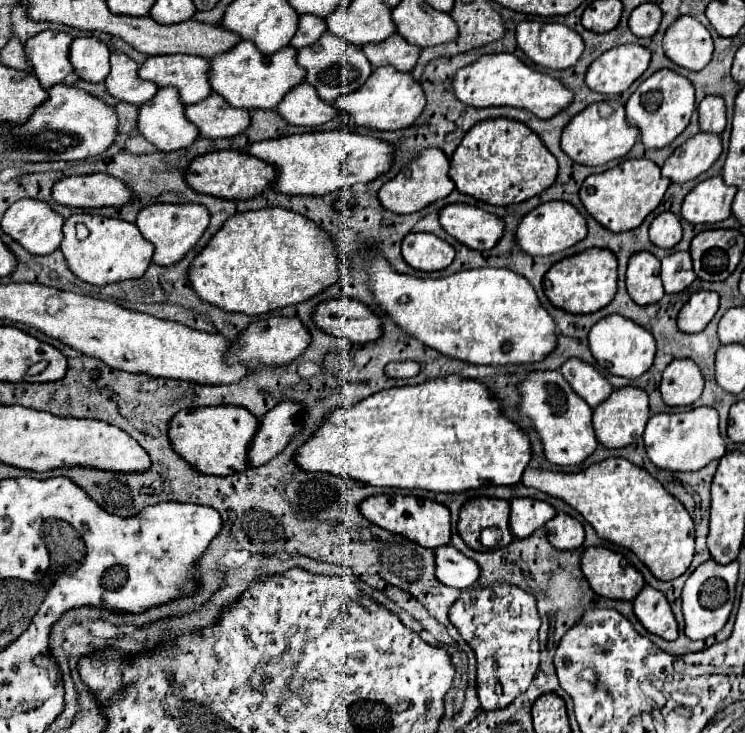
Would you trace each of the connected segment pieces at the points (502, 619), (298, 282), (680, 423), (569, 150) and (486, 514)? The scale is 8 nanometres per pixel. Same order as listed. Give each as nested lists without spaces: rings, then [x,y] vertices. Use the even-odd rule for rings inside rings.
[[[496,582],[486,588],[472,586],[460,594],[460,598],[454,602],[454,606],[450,608],[448,614],[450,614],[450,622],[456,626],[460,636],[476,652],[476,660],[478,660],[476,688],[478,688],[478,698],[480,698],[480,704],[484,706],[484,710],[498,710],[498,708],[510,706],[520,694],[524,694],[528,690],[528,686],[534,680],[534,674],[538,670],[538,664],[540,664],[540,650],[538,650],[540,616],[536,610],[534,596],[516,586],[510,586],[506,582]],[[500,694],[504,696],[504,700],[502,700],[504,706],[496,706],[496,700],[500,702],[500,698],[496,698],[496,696],[500,696]]]
[[[264,208],[228,218],[188,268],[188,286],[202,302],[248,316],[298,304],[340,280],[340,254],[314,222],[286,208]]]
[[[706,406],[688,412],[650,416],[644,430],[644,446],[652,464],[674,472],[698,472],[726,454],[724,440],[718,432],[718,412]]]
[[[594,102],[578,112],[562,130],[562,150],[578,164],[604,166],[610,160],[622,158],[638,140],[638,128],[626,124],[622,102]]]
[[[474,498],[468,500],[462,510],[460,510],[460,520],[458,520],[458,534],[462,540],[472,548],[472,550],[488,550],[480,542],[480,534],[488,526],[496,526],[502,530],[502,538],[496,548],[508,546],[514,536],[510,532],[510,504],[506,500],[496,500],[496,498]]]

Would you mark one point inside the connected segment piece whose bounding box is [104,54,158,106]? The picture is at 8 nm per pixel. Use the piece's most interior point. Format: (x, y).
(123, 83)

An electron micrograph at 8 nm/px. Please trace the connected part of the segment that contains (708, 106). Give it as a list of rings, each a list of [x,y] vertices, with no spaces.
[[[706,96],[706,102],[698,106],[698,124],[702,132],[720,134],[726,126],[726,108],[720,96]]]

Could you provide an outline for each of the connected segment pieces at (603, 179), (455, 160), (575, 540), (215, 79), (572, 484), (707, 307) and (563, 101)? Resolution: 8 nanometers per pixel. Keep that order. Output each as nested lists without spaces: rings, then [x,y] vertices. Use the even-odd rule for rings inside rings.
[[[626,160],[602,174],[592,174],[580,188],[580,202],[586,212],[610,232],[626,232],[638,228],[644,218],[660,204],[670,182],[660,176],[660,168],[652,160]]]
[[[488,118],[472,126],[450,158],[450,178],[456,190],[492,206],[508,206],[538,196],[550,188],[558,174],[556,158],[540,138],[522,122]]]
[[[558,512],[546,524],[546,532],[548,532],[550,544],[558,550],[574,550],[574,548],[580,548],[584,542],[582,524],[564,512]]]
[[[238,42],[224,54],[210,58],[208,82],[212,92],[220,94],[230,106],[256,110],[256,108],[276,108],[288,90],[304,80],[304,70],[296,64],[296,48],[286,46],[276,54],[260,54],[252,42]]]
[[[606,458],[598,464],[588,466],[582,472],[546,472],[546,470],[534,470],[528,468],[522,476],[524,486],[534,486],[554,498],[560,498],[568,502],[574,510],[578,510],[598,532],[600,538],[614,542],[616,546],[632,550],[646,566],[648,570],[660,578],[660,580],[674,580],[682,576],[694,556],[694,524],[692,518],[688,516],[686,508],[680,504],[678,498],[668,494],[662,484],[648,474],[648,470],[634,466],[632,462],[624,458]]]
[[[696,292],[682,306],[676,324],[682,332],[696,334],[708,326],[708,322],[714,318],[716,312],[718,312],[718,294],[716,292]]]
[[[484,54],[476,62],[460,68],[452,76],[452,92],[466,106],[514,106],[530,110],[538,118],[552,118],[572,102],[572,92],[566,86],[548,74],[532,70],[514,54]]]

